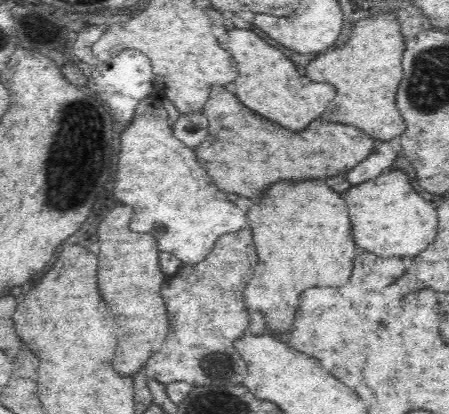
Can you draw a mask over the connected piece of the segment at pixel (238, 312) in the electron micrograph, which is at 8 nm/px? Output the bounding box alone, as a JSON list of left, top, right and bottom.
[145,226,258,386]

